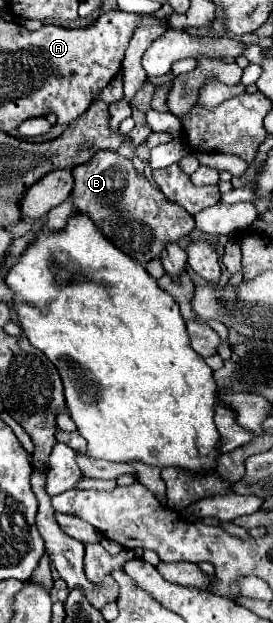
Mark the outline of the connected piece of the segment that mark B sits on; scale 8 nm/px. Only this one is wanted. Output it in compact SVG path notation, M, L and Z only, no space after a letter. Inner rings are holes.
M96 152L92 160L76 166L72 176L74 208L86 212L102 228L106 238L140 264L158 258L168 244L178 242L194 230L194 218L182 210L180 204L166 200L166 196L118 152Z

